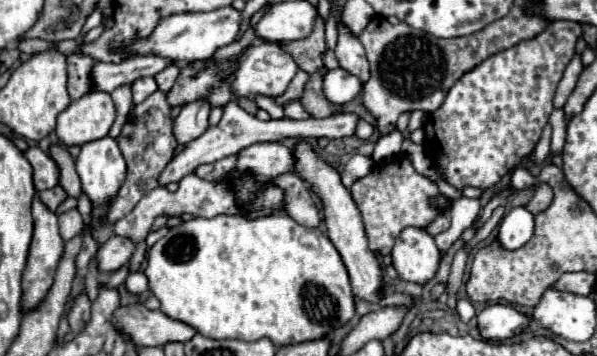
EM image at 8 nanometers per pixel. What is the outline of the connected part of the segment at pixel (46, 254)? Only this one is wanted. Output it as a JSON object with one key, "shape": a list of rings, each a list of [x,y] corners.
{"shape":[[[35,195],[33,199],[33,223],[35,223],[35,231],[33,231],[33,241],[29,247],[29,257],[27,257],[27,267],[23,273],[23,311],[35,309],[43,297],[47,295],[51,283],[53,283],[53,275],[57,269],[57,263],[63,255],[63,239],[57,227],[57,215],[47,209],[47,205],[41,203],[39,195]]]}

